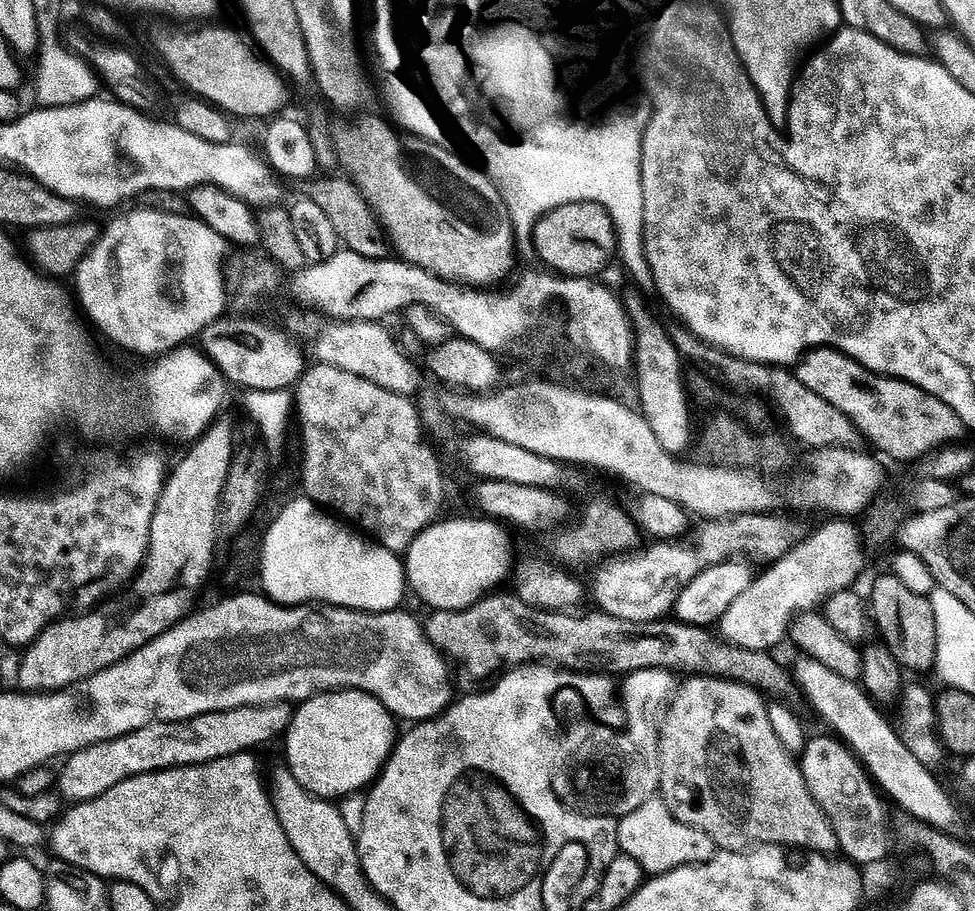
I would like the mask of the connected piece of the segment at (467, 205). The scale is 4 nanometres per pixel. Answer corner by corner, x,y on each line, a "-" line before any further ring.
383,115
381,116
364,116
361,120
354,121
353,124
344,124
336,133
331,133
330,139
332,147
336,150
339,167
341,169
344,167
343,175
355,184
362,198
371,208
372,213
380,221
387,243
391,247
392,244
396,247
395,255
403,260
405,264
413,264
415,268
420,268
423,272
431,272
439,280
446,280
450,284
475,290
488,290
493,286
503,285
503,280
511,274
512,267
516,264
518,233
512,227
512,219
508,213
508,207
504,205
502,194
496,189
496,184
488,177
487,171
481,170
475,163
473,163
474,165
467,164
458,153
451,152
451,147
435,144
421,136
414,136
410,132
401,130
395,123
389,122

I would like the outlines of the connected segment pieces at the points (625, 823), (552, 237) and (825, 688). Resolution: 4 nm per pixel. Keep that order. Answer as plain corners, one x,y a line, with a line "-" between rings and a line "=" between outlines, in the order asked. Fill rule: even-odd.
660,798
646,802
646,806
638,806
638,810
623,817
619,823
619,851
634,858
634,862
638,862
638,866
642,866
649,877
661,876
695,864
711,864
718,851
710,834
702,834
702,830
686,826
686,822
678,822
678,818
670,814
668,805
=
568,203
541,217
533,228
532,242
539,258
553,273
565,278
597,279
615,261
618,241
613,220
598,203
=
805,656
799,657
799,661
792,666
793,679
797,683
805,701
808,700
817,714
831,727
829,728
839,739
856,753
861,764
869,772
876,786
895,804
904,811
909,819
922,821
931,828
943,832
955,831
954,828
958,822
958,812
954,802
941,782
935,777
936,774
922,765
918,758
914,757
913,752
906,746
904,739
900,736
899,731
884,718
883,712
866,694
863,687
860,687
855,681
846,680
839,674
816,659

